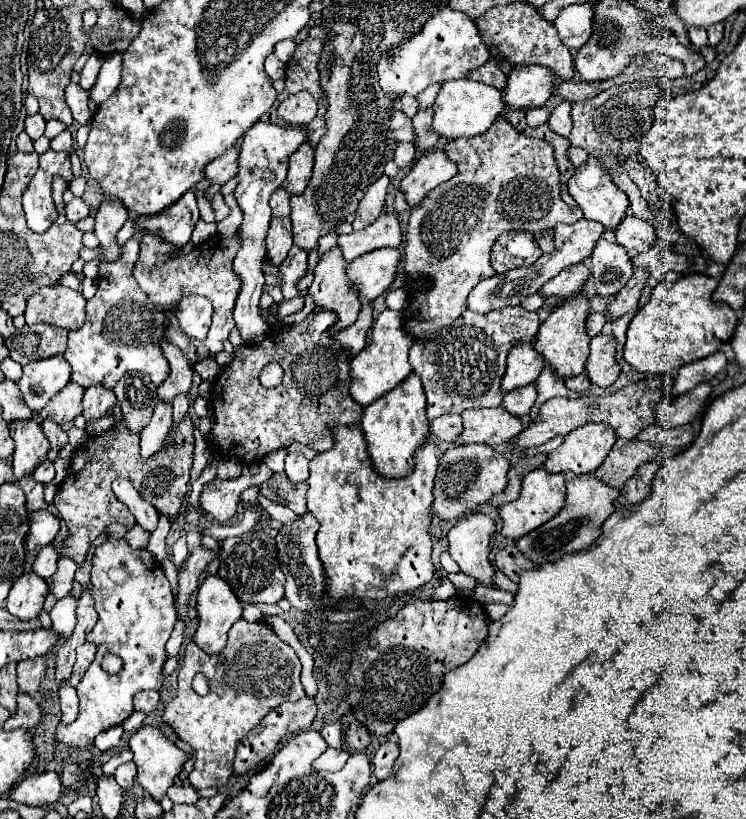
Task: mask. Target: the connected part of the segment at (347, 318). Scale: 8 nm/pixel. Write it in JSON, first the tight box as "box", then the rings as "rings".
{"box":[308,246,362,334],"rings":[[[336,246],[326,250],[314,268],[314,282],[308,288],[318,308],[338,314],[338,322],[332,326],[332,334],[354,324],[362,306],[354,284],[350,284],[346,268],[348,262],[344,260],[342,250]]]}

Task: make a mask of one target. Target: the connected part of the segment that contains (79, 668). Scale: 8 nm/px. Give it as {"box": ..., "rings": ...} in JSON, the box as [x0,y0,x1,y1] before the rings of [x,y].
{"box":[70,642,96,686],"rings":[[[84,642],[76,650],[76,662],[74,662],[74,672],[72,672],[72,678],[70,678],[70,686],[76,686],[82,680],[84,672],[88,670],[88,666],[94,660],[94,654],[96,654],[96,646],[90,644],[90,642]]]}

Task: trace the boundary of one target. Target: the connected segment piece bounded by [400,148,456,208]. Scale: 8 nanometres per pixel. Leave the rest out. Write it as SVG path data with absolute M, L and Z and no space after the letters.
M442 148L434 152L424 152L410 168L410 172L400 182L402 192L406 194L408 204L414 208L422 198L434 190L438 184L450 180L456 174L456 164L446 156Z

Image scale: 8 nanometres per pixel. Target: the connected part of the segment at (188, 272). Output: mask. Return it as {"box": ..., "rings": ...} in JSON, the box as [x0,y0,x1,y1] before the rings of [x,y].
{"box":[134,232,242,364],"rings":[[[238,232],[232,236],[214,234],[210,240],[194,246],[186,254],[180,248],[174,248],[174,244],[166,244],[162,240],[158,240],[158,236],[152,236],[152,234],[144,234],[140,240],[140,258],[134,268],[134,278],[136,278],[138,286],[142,288],[142,292],[154,302],[156,308],[160,308],[160,310],[172,308],[176,302],[180,302],[182,298],[186,298],[190,294],[200,294],[200,296],[206,296],[208,300],[212,300],[214,316],[212,316],[212,326],[210,326],[206,340],[190,340],[182,332],[176,316],[174,314],[168,316],[170,326],[166,330],[166,338],[172,344],[176,344],[192,360],[192,364],[222,352],[224,350],[222,342],[230,338],[230,330],[232,330],[230,312],[234,310],[234,300],[238,298],[238,288],[242,284],[242,280],[238,280],[238,276],[234,276],[234,266],[232,266],[238,246],[240,246]]]}

